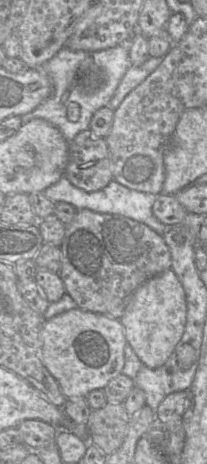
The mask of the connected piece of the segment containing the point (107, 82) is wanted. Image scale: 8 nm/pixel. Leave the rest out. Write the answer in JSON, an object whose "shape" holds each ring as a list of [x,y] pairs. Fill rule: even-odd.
{"shape":[[[123,45],[100,51],[75,51],[66,46],[61,48],[39,68],[50,78],[52,94],[33,111],[22,115],[22,124],[34,118],[45,119],[55,125],[70,143],[78,133],[89,129],[93,114],[108,105],[130,66],[129,53]],[[71,103],[77,103],[80,107],[80,118],[76,122],[67,118],[67,108]]]}

